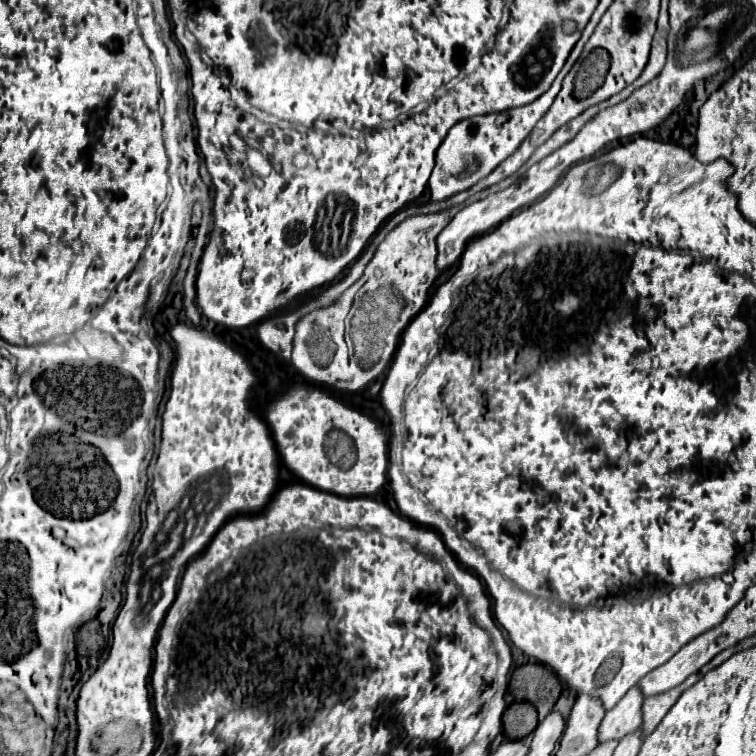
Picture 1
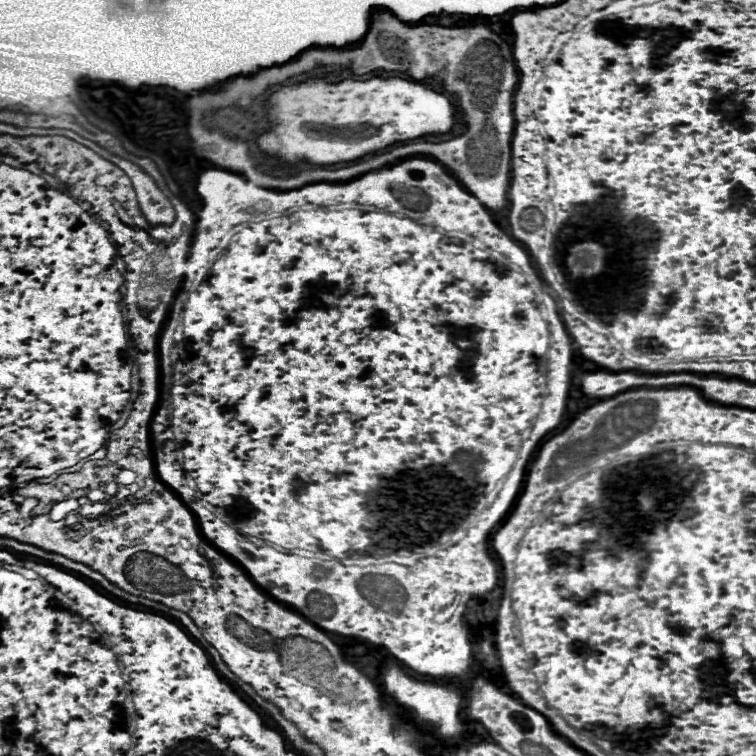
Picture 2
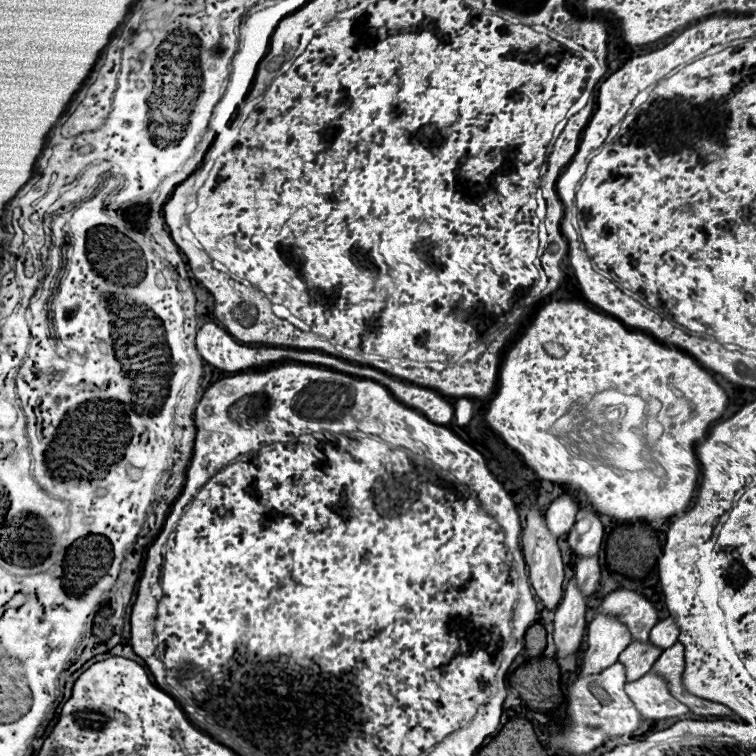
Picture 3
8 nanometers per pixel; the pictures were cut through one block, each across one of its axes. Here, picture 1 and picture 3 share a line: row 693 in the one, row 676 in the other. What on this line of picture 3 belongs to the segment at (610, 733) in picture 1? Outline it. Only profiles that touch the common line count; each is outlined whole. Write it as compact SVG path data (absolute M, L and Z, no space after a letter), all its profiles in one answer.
M632 640L628 644L628 648L620 654L620 662L626 666L628 682L644 676L652 668L656 658L660 658L660 654L662 654L662 648L658 648L650 642Z

